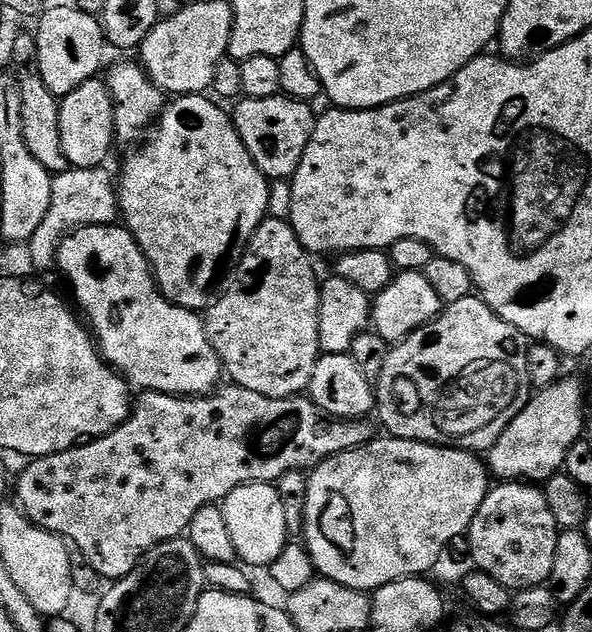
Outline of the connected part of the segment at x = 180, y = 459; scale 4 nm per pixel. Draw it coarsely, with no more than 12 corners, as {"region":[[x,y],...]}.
{"region":[[152,390],[26,463],[18,505],[101,577],[201,508],[375,441],[310,397]]}

